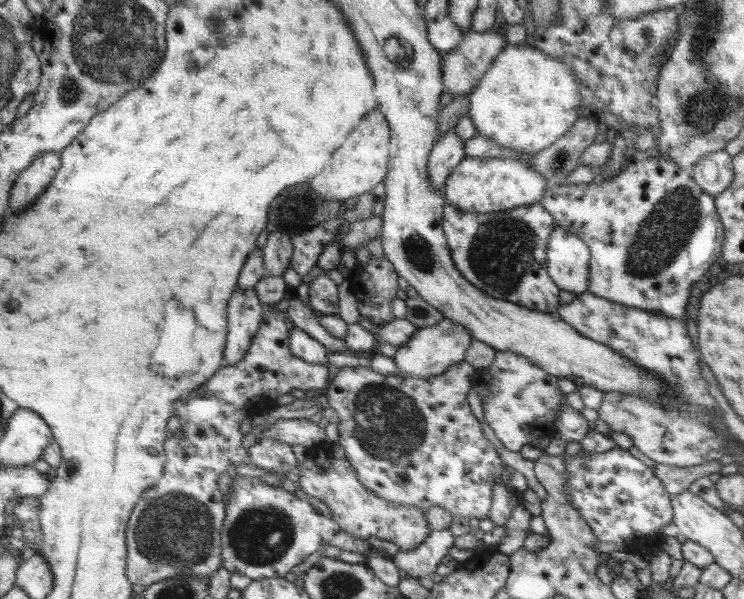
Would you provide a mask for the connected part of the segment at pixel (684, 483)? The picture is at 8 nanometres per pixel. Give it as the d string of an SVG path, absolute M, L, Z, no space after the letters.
M714 460L702 465L685 468L656 463L652 472L659 479L665 491L671 496L685 491L695 479L701 476L707 477L711 472L719 472L721 466Z

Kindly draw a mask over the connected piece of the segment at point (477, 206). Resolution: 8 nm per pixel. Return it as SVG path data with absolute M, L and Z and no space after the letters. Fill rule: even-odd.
M465 157L445 186L448 203L465 212L497 212L540 203L547 184L540 172L521 158Z

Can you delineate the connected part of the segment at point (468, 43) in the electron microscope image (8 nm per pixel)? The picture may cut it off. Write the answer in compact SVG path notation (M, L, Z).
M492 28L484 33L475 30L464 33L460 47L443 56L442 72L445 90L450 92L453 97L470 96L473 89L479 86L481 78L489 71L497 56L503 52L507 45L505 34Z

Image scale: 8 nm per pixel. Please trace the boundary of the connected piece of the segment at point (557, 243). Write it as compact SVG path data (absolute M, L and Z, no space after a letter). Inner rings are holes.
M555 226L547 246L547 271L560 290L578 295L588 290L588 245L567 229Z

